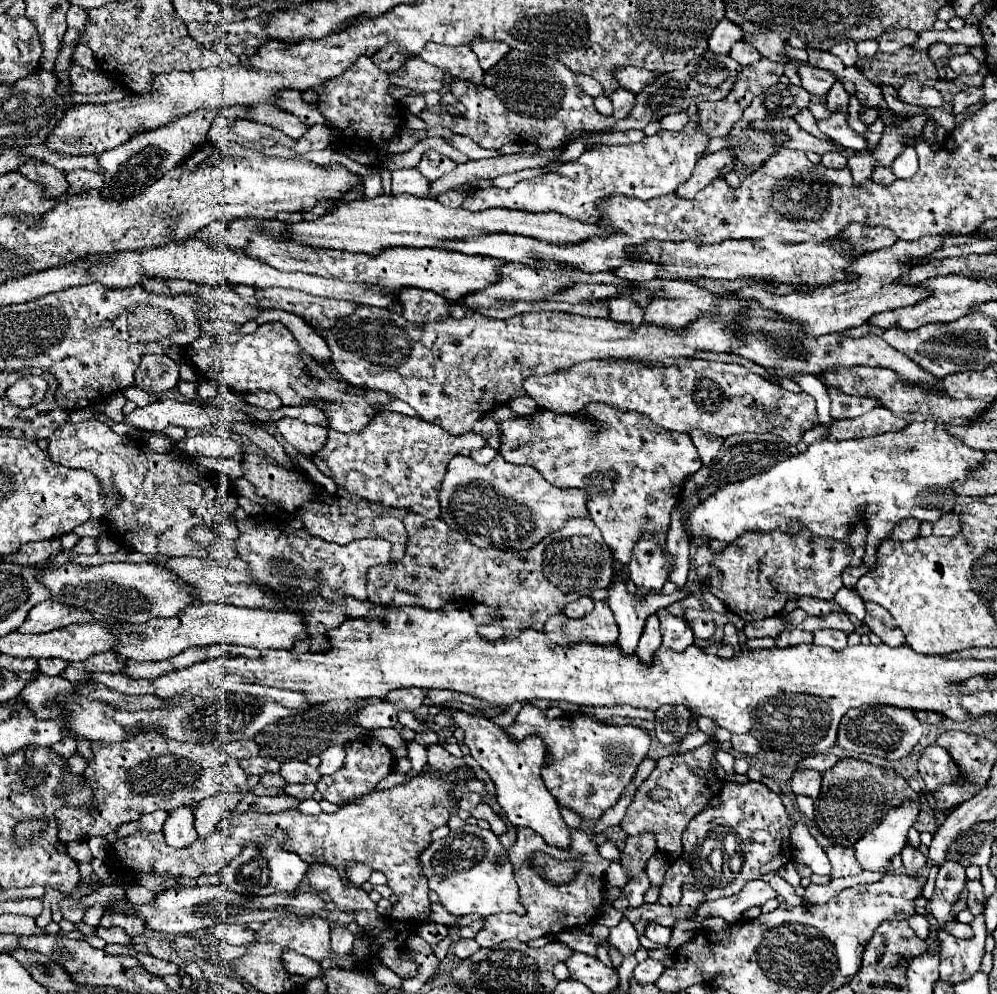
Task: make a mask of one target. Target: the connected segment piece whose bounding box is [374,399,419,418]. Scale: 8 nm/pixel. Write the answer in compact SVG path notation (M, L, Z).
M399 399L392 401L388 404L384 404L384 405L375 404L374 408L377 412L393 411L393 412L398 412L398 413L401 413L401 414L408 415L410 417L419 418L419 416L414 411L414 409L411 408L411 406L409 406L406 402L403 402Z

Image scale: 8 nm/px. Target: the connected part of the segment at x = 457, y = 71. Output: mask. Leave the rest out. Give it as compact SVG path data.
M429 42L421 56L425 62L441 68L447 78L463 78L475 84L483 82L483 70L467 46L439 46Z

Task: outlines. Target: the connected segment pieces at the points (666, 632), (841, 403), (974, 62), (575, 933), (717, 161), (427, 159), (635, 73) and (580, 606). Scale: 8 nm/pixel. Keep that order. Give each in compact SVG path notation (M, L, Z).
M667 610L657 612L659 622L661 622L661 632L663 632L663 646L675 652L683 652L687 646L695 642L695 636L687 622L681 616L673 616Z
M827 386L827 392L831 396L831 418L841 420L841 418L857 418L875 406L877 402L871 402L869 398L847 398L847 394L839 394L839 390L831 390Z
M963 54L963 56L953 56L949 60L949 68L955 74L977 74L981 70L981 62L971 54Z
M563 930L555 936L555 940L567 944L569 948L573 948L575 952L583 952L587 956L597 956L595 950L597 950L597 942L593 940L593 936L589 934L583 934L579 930Z
M719 150L715 154L707 154L703 160L697 162L691 178L687 182L683 182L683 186L679 186L679 190L675 190L677 196L681 198L693 198L695 192L703 190L711 180L717 178L719 170L725 164L735 164L737 160L733 158L731 150Z
M427 152L427 154L421 158L417 170L423 170L423 176L427 176L427 178L433 182L433 180L437 180L437 178L441 178L443 174L447 174L447 172L453 170L455 166L455 162L449 160L447 156L441 156L441 154L437 154L437 152Z
M617 66L615 68L615 80L619 82L619 88L627 88L631 92L639 92L645 86L649 86L651 82L655 82L659 74L657 72L649 72L643 68L631 68L631 66Z
M579 598L573 604L565 606L563 614L569 618L583 618L585 614L589 614L593 610L593 600L591 598Z

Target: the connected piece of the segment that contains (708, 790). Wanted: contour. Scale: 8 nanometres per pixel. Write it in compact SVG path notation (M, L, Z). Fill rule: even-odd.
M699 718L697 726L699 726L701 732L709 734L711 740L707 744L683 754L683 756L665 756L665 758L657 760L655 770L639 786L639 792L635 794L633 802L629 804L629 808L625 812L625 818L619 824L627 836L639 836L639 834L645 834L645 832L655 834L657 850L663 852L669 860L679 858L679 854L681 854L681 832L695 818L695 814L709 808L709 802L715 796L719 796L719 792L723 788L723 782L715 774L715 762L713 762L713 752L717 748L715 730L719 726L715 726L711 722L711 718ZM653 786L665 788L669 792L669 796L665 800L649 798L647 792L653 790Z

